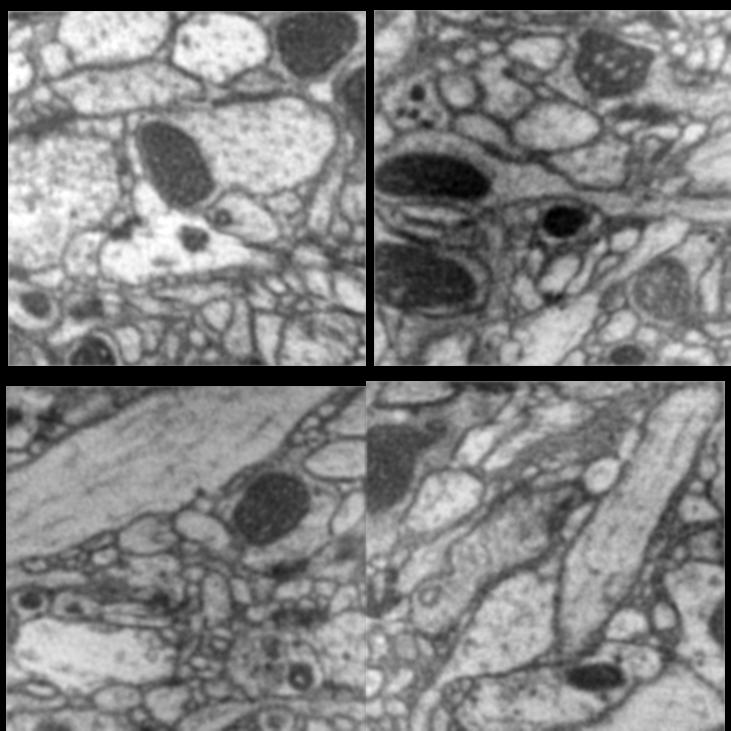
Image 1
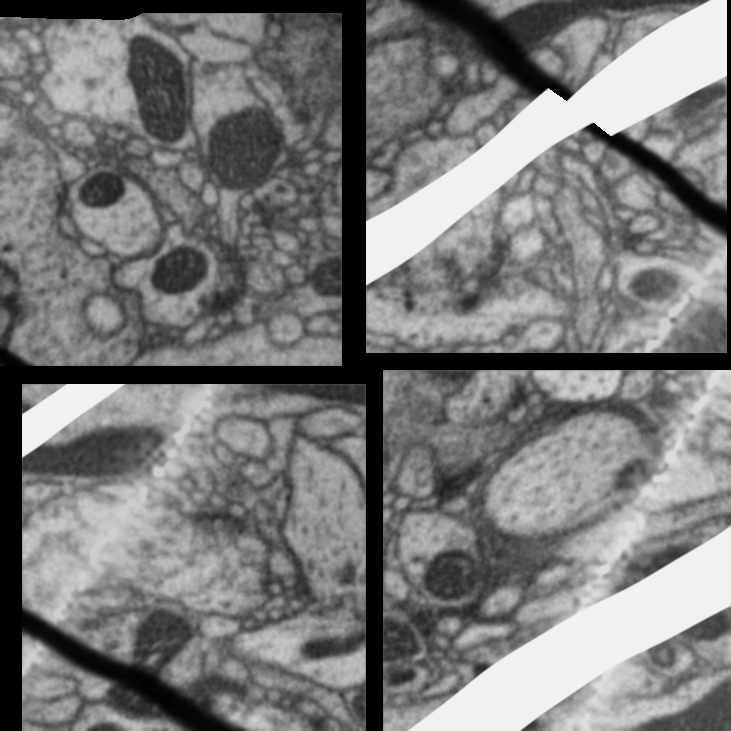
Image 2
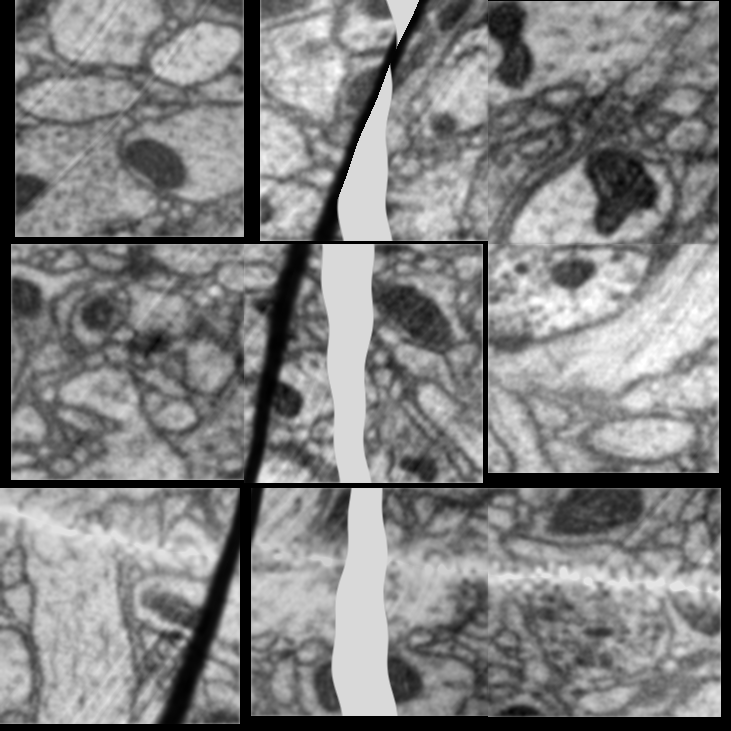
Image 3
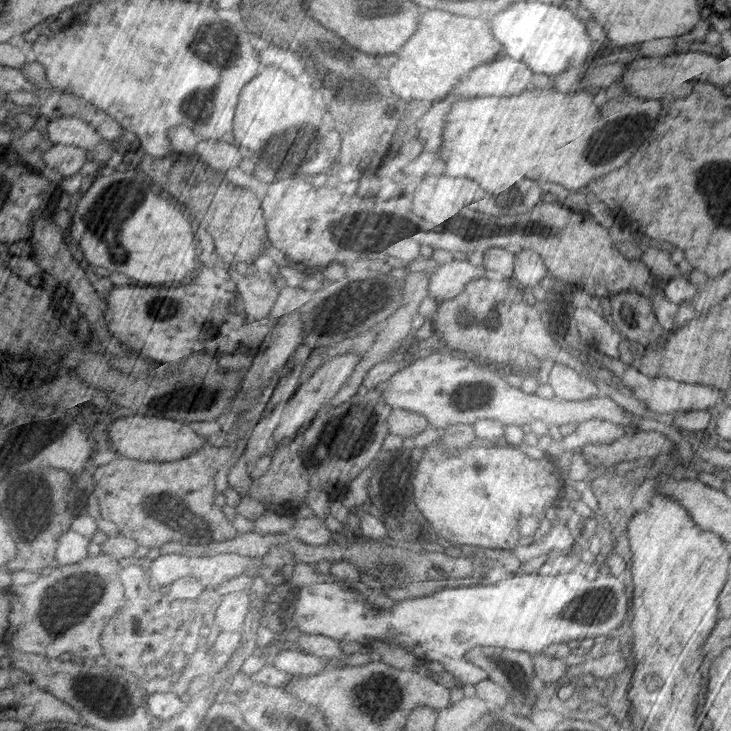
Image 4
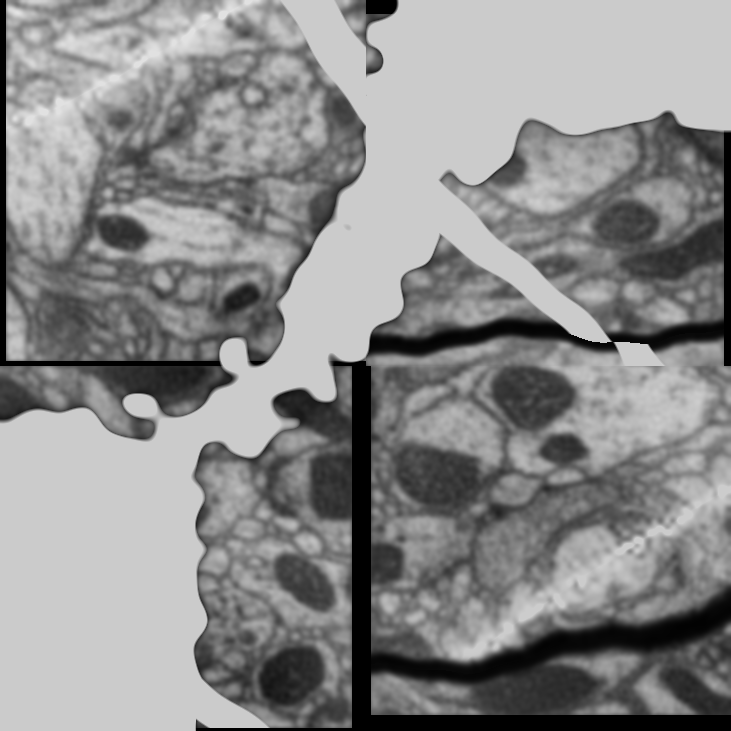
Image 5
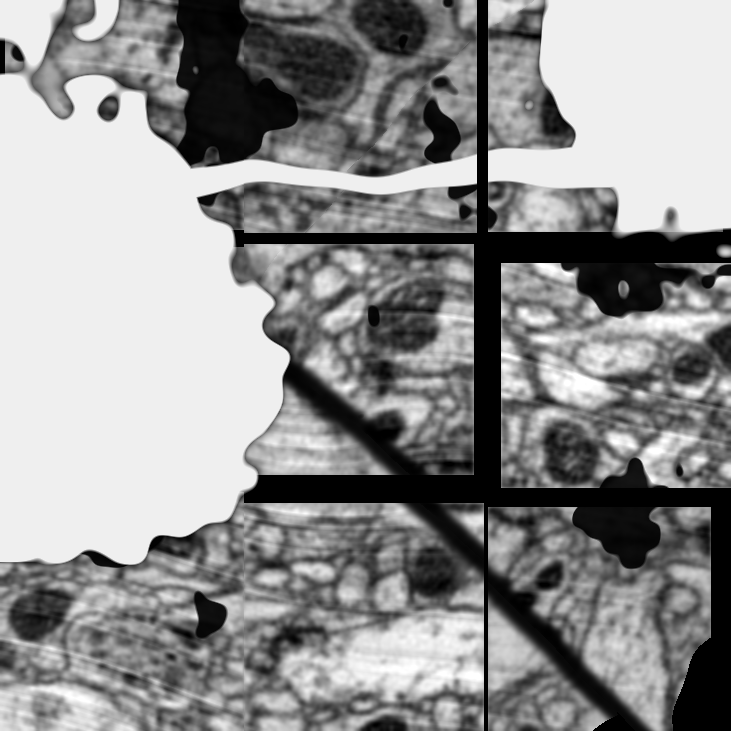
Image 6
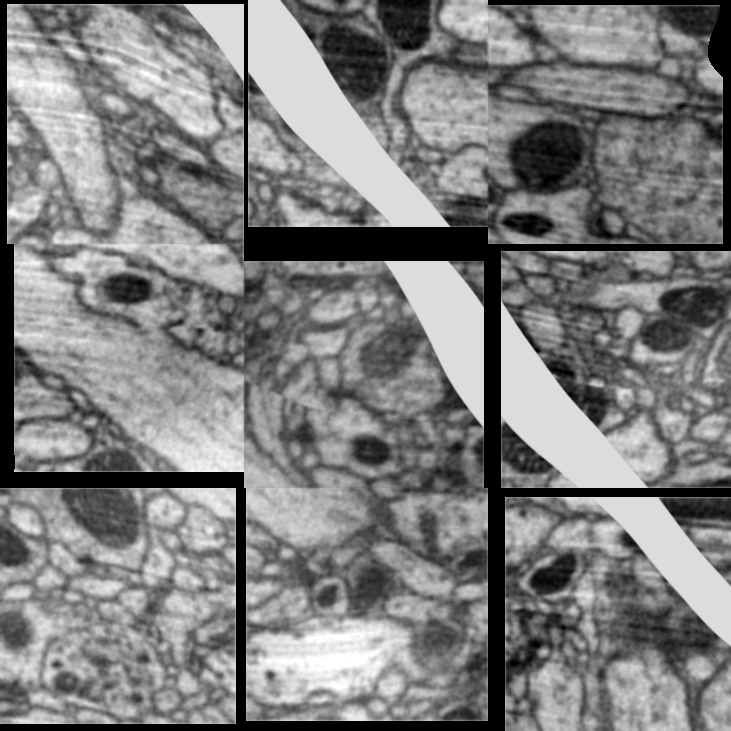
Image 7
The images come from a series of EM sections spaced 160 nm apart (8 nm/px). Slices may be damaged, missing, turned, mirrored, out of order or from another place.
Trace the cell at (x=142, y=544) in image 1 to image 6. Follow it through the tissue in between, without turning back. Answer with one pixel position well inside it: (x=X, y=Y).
(x=262, y=547)

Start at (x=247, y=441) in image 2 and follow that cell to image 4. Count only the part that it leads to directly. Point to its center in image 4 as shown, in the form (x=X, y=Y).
(x=566, y=383)

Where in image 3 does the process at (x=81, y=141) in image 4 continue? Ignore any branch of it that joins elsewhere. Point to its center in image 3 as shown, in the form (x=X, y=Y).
(x=678, y=103)

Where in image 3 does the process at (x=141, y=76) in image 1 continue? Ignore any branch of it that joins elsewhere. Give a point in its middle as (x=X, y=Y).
(x=79, y=99)

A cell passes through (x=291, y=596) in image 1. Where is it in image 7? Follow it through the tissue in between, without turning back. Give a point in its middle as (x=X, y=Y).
(x=99, y=588)

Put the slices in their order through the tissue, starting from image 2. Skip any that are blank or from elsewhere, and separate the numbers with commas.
2, 5, 4, 3, 6, 7, 1

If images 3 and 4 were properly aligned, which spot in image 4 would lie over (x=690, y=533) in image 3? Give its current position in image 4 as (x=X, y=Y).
(x=86, y=530)

